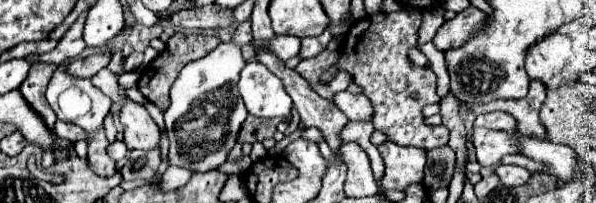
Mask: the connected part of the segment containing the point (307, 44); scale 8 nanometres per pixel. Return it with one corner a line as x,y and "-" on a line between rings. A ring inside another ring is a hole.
327,27
321,35
317,35
317,37
305,37
303,41
301,41
301,53
299,53
299,57
301,59
307,59
307,57
315,57
315,55
319,55
327,45
329,45
329,41
331,41
331,27

